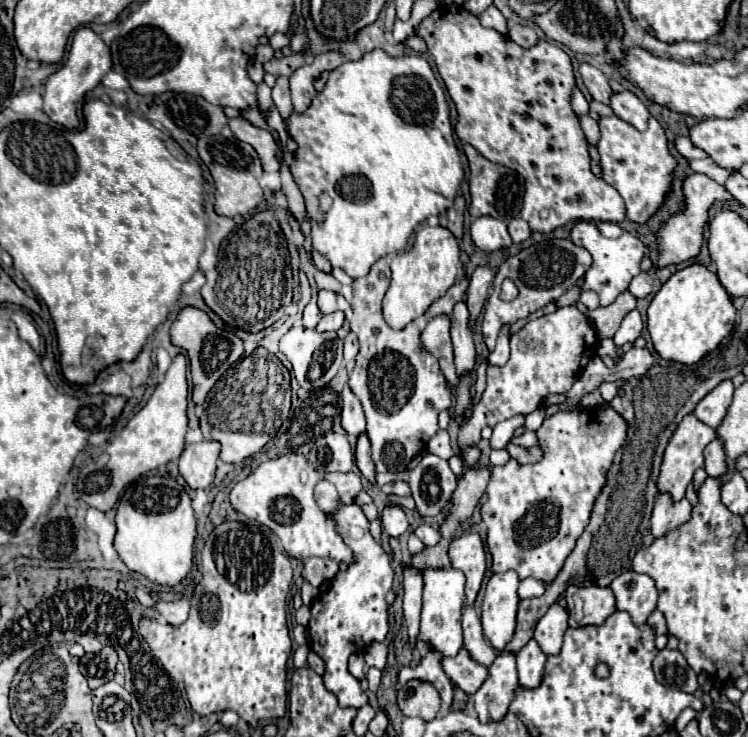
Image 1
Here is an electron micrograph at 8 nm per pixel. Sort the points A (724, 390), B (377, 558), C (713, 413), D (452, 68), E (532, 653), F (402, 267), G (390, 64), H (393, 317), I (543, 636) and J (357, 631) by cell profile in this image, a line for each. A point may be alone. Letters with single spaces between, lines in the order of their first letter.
A C
B J
D
E
F H
G
I

